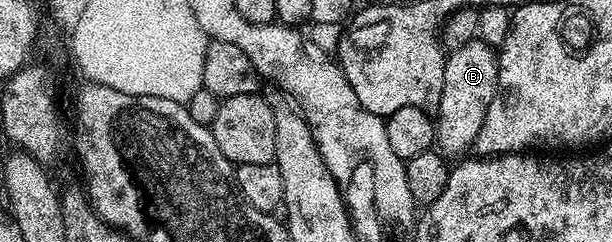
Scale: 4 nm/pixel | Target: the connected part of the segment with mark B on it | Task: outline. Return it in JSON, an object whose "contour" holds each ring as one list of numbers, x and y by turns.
{"contour":[[478,37,469,39,463,47,455,47,446,55,442,92,436,108,436,115,439,115,436,119,436,147,441,154,462,157,473,148,484,125,484,117,500,90,499,74,500,59,495,48]]}

